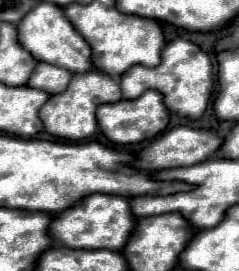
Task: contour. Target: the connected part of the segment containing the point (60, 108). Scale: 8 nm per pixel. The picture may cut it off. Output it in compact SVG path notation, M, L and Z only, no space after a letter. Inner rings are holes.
M93 69L89 73L73 75L73 79L69 83L69 89L65 89L65 93L51 95L49 101L41 107L39 117L45 125L45 131L51 133L53 137L69 139L69 141L83 141L97 131L97 119L95 119L97 105L117 103L117 101L121 101L119 83L113 81L107 73L101 73L101 71Z

